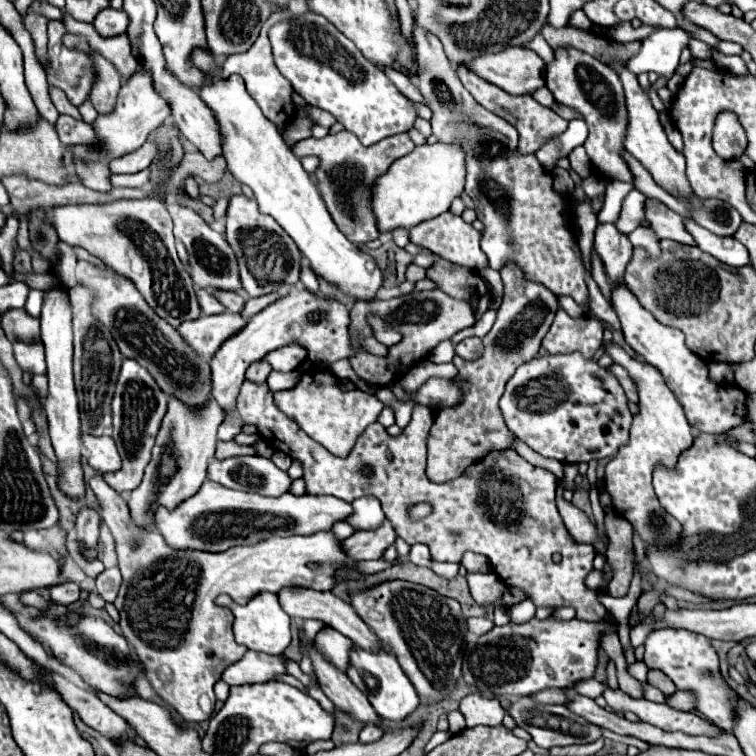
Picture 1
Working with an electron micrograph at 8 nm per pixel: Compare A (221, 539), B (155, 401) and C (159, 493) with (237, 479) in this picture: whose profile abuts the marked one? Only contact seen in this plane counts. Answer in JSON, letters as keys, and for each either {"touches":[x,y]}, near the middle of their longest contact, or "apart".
{"A":{"touches":[245,490]},"B":"apart","C":{"touches":[207,466]}}

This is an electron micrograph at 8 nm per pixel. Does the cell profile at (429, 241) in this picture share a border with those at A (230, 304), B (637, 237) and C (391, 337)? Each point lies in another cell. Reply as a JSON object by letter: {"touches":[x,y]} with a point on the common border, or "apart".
{"A":"apart","B":"apart","C":"apart"}

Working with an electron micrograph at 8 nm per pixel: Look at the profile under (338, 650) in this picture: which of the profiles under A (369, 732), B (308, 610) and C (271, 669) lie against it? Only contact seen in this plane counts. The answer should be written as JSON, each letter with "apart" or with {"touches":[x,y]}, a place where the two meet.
{"A":"apart","B":{"touches":[341,633]},"C":"apart"}

